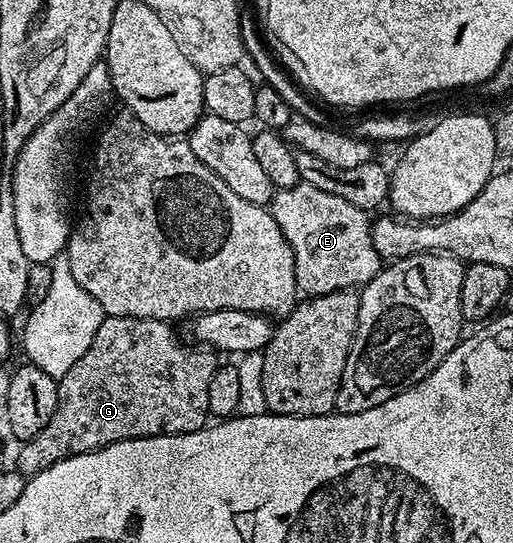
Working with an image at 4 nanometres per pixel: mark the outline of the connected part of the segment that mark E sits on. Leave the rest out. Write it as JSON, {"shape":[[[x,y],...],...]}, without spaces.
{"shape":[[[301,182],[292,188],[278,189],[271,199],[269,211],[273,214],[277,226],[281,226],[281,234],[285,234],[293,250],[295,287],[304,297],[359,290],[378,274],[381,257],[373,246],[372,217],[362,208],[353,206],[353,202],[345,202],[345,198],[337,198],[337,194],[328,194],[325,190],[317,190],[317,186]]]}

